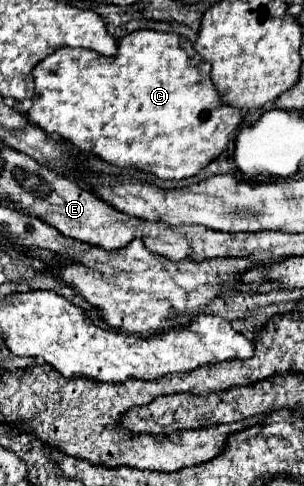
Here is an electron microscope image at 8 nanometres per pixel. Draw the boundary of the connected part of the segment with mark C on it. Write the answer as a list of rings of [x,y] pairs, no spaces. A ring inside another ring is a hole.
[[[133,31],[119,39],[115,57],[63,47],[33,67],[35,95],[27,117],[31,123],[45,127],[47,133],[59,133],[81,151],[99,155],[111,165],[133,167],[159,179],[179,181],[197,175],[211,163],[227,147],[231,133],[241,123],[239,109],[221,103],[209,71],[211,65],[197,55],[191,41],[177,33]]]

